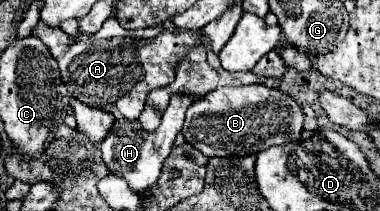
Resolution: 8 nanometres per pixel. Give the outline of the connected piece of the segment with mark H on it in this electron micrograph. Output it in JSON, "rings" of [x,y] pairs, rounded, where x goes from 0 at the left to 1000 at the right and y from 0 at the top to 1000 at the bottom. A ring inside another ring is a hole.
{"rings":[[[479,445],[479,455],[453,455],[447,493],[424,555],[424,583],[405,626],[384,626],[368,607],[363,569],[337,569],[326,550],[300,550],[300,588],[284,626],[284,645],[263,673],[268,701],[268,739],[274,768],[284,777],[284,796],[295,796],[295,815],[305,834],[321,834],[337,853],[342,891],[353,910],[374,910],[379,891],[400,882],[426,806],[426,777],[458,682],[463,635],[479,616],[484,588],[484,540],[495,521],[495,502],[516,474],[516,455],[500,445]]]}

